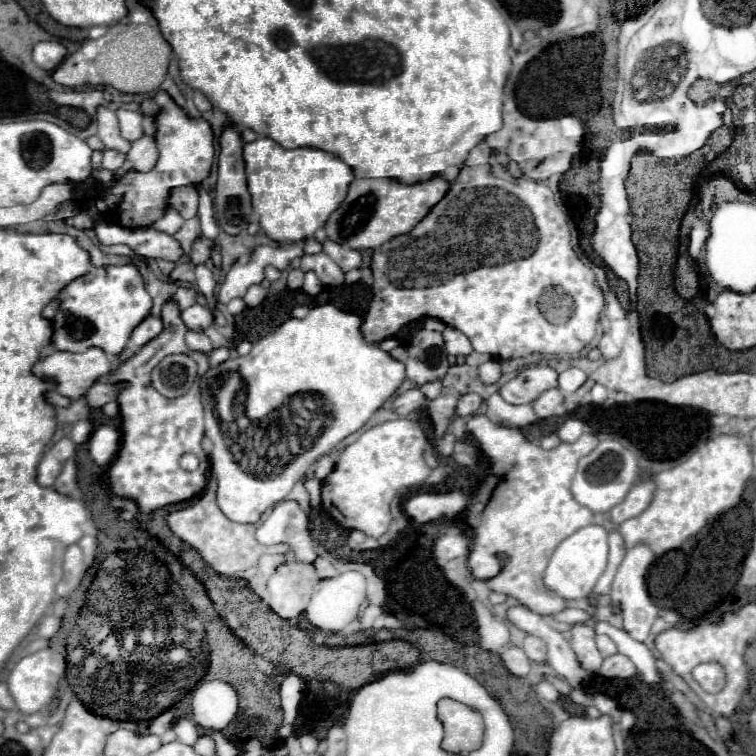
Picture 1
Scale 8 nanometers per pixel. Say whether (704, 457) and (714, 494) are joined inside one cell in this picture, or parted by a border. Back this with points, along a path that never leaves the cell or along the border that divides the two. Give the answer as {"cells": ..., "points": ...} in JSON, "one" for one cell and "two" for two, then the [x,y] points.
{"cells":"one","points":[[710,494]]}

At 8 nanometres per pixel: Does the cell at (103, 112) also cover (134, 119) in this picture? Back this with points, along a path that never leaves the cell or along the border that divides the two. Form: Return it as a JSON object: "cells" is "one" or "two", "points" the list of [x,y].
{"cells":"two","points":[[116,107],[116,115],[118,116],[119,128],[122,137],[131,142]]}

